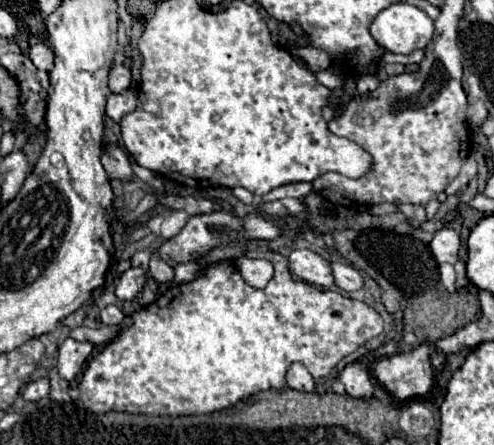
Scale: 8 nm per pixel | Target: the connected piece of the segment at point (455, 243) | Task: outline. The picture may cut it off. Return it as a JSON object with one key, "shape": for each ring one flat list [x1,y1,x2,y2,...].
{"shape":[[440,230,436,232,434,240,430,242,430,250,436,258,436,262,448,262,456,264,458,262,458,250,460,250,460,236,456,230]]}

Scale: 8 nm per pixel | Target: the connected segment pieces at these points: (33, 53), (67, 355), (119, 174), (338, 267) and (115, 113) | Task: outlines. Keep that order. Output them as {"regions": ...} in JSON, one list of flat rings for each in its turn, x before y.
{"regions":[[[36,44,30,48,30,60,38,70,50,72,54,66,54,52,46,44]],[[66,338,62,346,58,348,58,374,60,378,72,382,82,372,86,360,90,358,94,350,92,342,78,342,72,338]],[[104,142,102,166,110,178,118,178,118,180,130,180,132,178,132,168,128,162,128,156,118,144]],[[332,262,332,270,334,270,334,278,336,278,338,288,342,288,346,292,364,288,362,274,354,266,348,266,348,264,342,264,342,262]],[[128,88,120,94,110,94,108,102,106,102,106,114,114,120,120,122,120,118,128,112,132,112,138,106,138,96,134,88]]]}

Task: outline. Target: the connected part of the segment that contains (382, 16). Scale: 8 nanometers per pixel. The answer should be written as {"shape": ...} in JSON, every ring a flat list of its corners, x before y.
{"shape":[[398,2,384,8,370,26,372,36,380,46,394,54,412,54,434,36,432,18,408,2]]}

